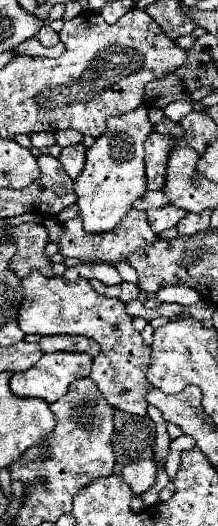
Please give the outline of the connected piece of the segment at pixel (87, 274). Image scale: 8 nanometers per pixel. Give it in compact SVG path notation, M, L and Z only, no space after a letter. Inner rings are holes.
M77 264L73 268L67 268L63 272L63 278L67 282L75 282L79 278L97 278L107 286L113 286L113 284L121 282L117 270L113 266L109 266L109 264Z

